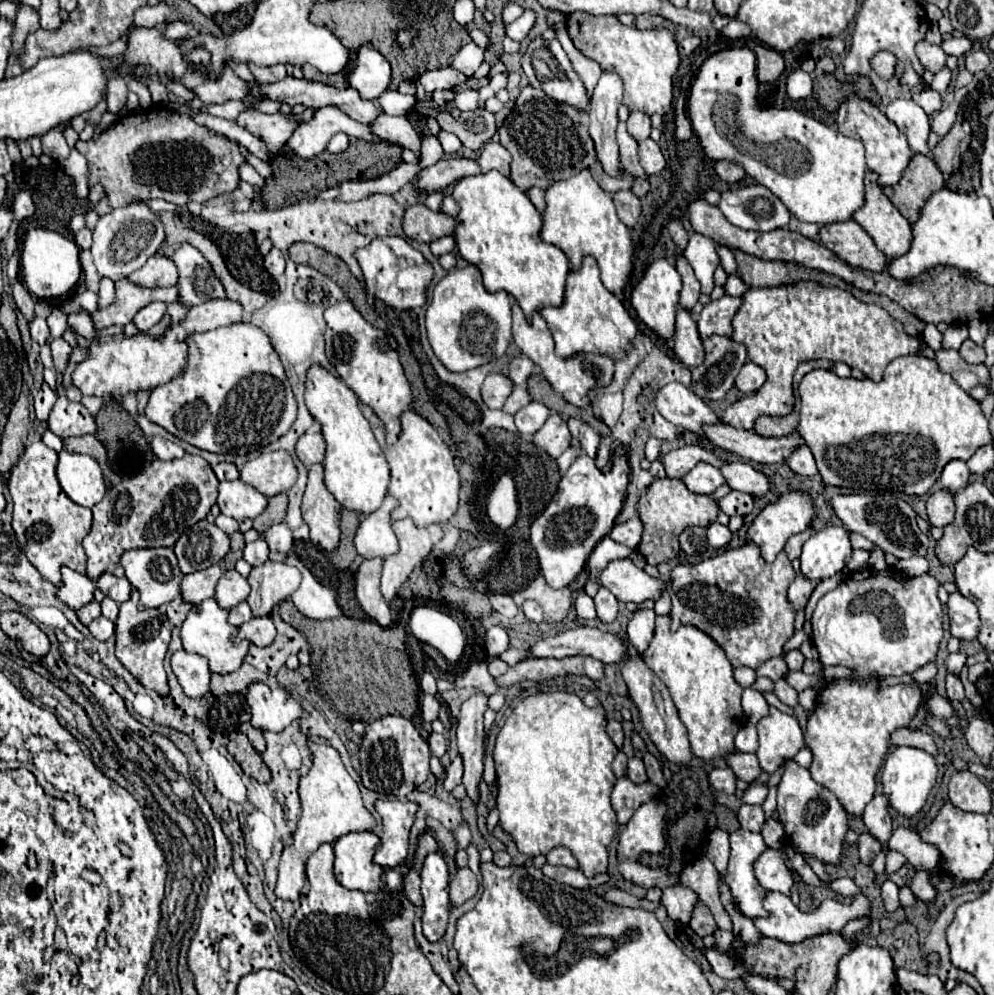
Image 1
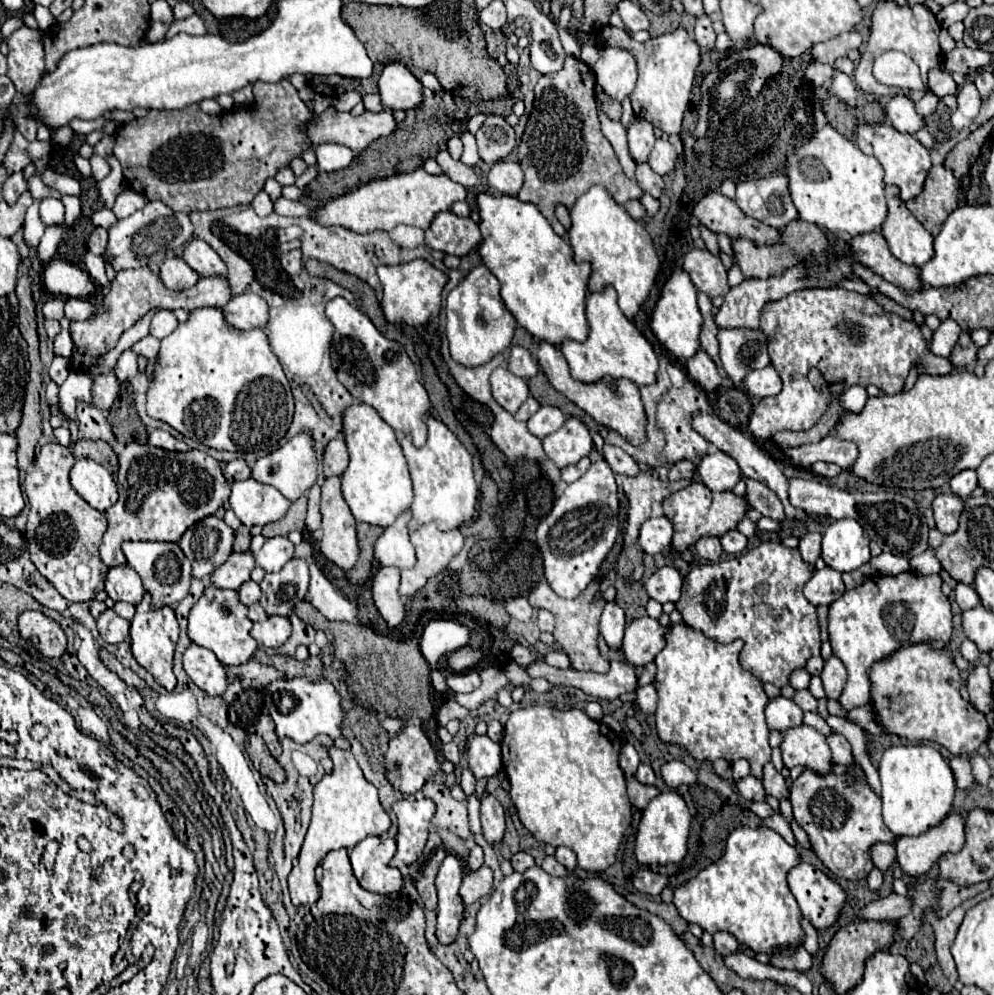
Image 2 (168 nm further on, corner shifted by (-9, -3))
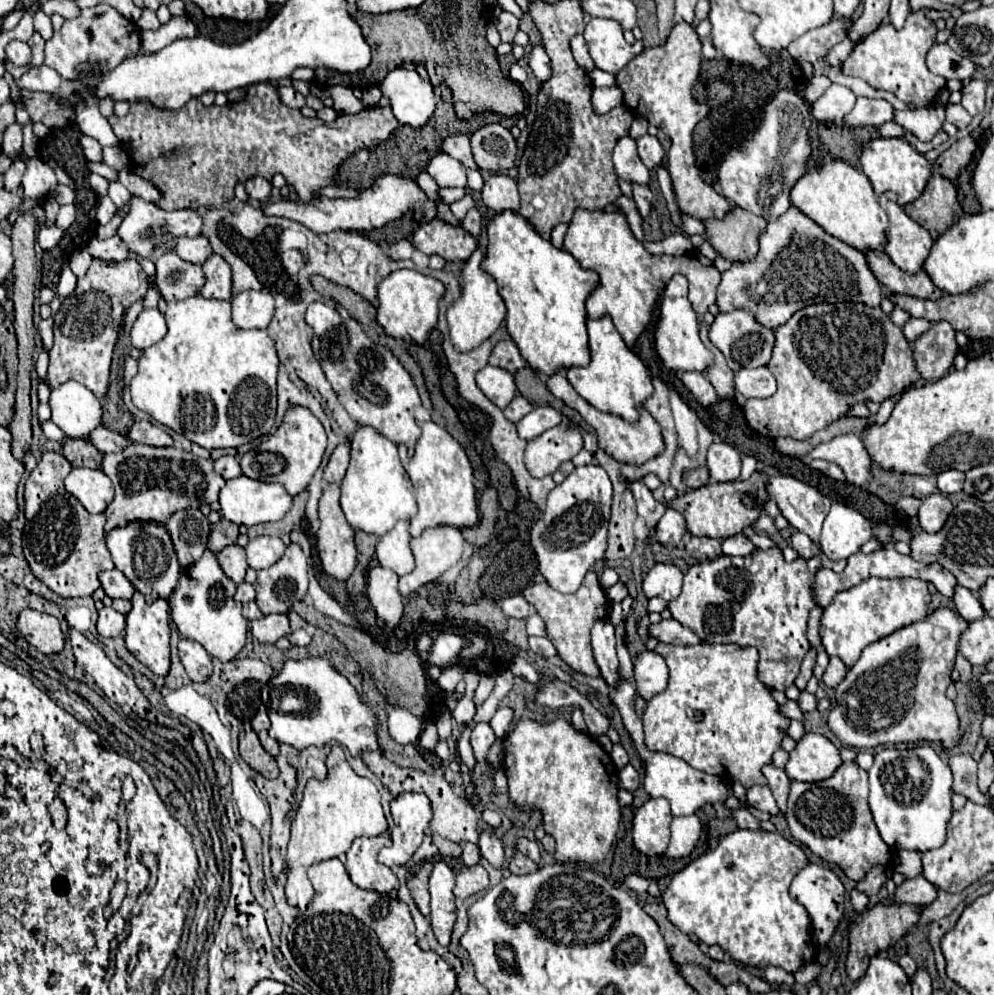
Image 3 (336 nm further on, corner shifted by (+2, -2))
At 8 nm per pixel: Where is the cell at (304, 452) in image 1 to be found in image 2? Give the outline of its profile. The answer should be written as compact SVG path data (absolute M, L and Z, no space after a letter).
M333 439L329 441L327 449L325 449L325 455L323 455L323 473L325 477L341 477L343 471L347 469L349 465L349 451L347 451L347 445L345 445L345 439Z

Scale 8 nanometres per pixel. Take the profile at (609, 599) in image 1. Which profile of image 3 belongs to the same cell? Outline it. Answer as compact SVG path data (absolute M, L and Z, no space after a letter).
M610 618L596 620L592 626L592 650L594 660L602 672L602 678L610 686L618 686L618 658L616 658L616 638L614 624Z

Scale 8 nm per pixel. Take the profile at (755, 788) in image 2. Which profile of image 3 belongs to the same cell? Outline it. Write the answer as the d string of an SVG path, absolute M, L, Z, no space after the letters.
M754 784L754 788L748 788L746 790L746 800L750 806L758 808L758 810L766 810L770 812L772 816L778 814L778 808L776 808L776 802L772 798L772 792L768 786L758 786Z

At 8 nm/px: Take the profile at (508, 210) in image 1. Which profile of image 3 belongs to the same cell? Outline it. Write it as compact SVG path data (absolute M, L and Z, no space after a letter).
M512 210L498 212L490 218L486 226L488 246L486 256L482 260L482 270L488 272L496 284L498 294L502 296L508 314L506 314L506 328L516 346L522 352L522 358L536 370L542 370L544 374L554 374L560 368L570 366L586 366L590 362L588 354L588 334L586 334L586 308L584 300L586 296L598 286L598 274L594 270L584 270L576 262L570 252L554 248L550 240L538 236L534 228L530 228L528 220L522 220L522 214L516 214Z

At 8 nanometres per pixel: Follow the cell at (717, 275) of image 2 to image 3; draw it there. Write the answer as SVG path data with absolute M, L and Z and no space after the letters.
M576 208L566 238L564 250L570 252L582 268L596 270L600 276L598 288L590 292L586 298L586 310L590 318L600 318L608 314L622 334L624 342L632 348L638 334L648 326L654 302L658 292L668 284L674 274L684 274L690 284L692 304L694 310L702 316L708 312L708 306L716 302L716 288L720 284L720 272L714 266L700 264L694 256L654 256L650 254L644 244L632 234L626 218L618 212L604 212L604 210L584 210Z

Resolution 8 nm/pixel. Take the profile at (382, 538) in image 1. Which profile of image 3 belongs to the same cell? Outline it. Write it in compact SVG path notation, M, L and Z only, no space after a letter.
M400 520L390 532L386 532L376 544L376 558L378 564L384 568L394 570L398 576L404 576L414 570L412 550L408 546L408 522Z

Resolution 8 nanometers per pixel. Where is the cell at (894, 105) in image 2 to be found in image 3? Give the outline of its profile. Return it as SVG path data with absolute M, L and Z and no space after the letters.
M858 98L854 110L844 118L846 126L882 126L894 120L894 106L888 100Z

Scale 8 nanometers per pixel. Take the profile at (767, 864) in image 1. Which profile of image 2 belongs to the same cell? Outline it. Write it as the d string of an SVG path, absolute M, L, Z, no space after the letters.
M801 863L789 871L789 887L795 895L803 917L817 931L825 931L837 923L839 911L847 901L845 889L811 863Z

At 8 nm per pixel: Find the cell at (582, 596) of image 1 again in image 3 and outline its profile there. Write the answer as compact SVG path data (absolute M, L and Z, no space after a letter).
M618 582L618 584L614 584L612 588L604 588L604 592L608 594L608 598L610 598L610 602L622 602L622 598L628 594L626 592L626 586L622 584L622 582Z

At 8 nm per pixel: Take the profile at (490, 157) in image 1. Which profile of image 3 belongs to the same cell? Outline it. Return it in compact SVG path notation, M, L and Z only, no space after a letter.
M502 172L492 174L492 176L484 182L482 200L484 200L484 204L486 204L490 210L494 210L494 212L502 212L502 210L506 210L506 208L518 212L520 198L518 198L516 180L510 178L508 174L502 174Z

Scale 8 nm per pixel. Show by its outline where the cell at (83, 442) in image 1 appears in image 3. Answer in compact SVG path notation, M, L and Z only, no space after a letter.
M66 438L64 440L64 458L72 466L86 466L86 468L100 468L102 464L102 452L94 448L84 438Z

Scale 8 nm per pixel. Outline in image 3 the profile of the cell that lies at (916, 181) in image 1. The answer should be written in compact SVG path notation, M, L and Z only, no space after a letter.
M932 174L922 196L906 204L904 212L936 240L954 220L958 220L962 208L956 198L954 184L940 174Z

